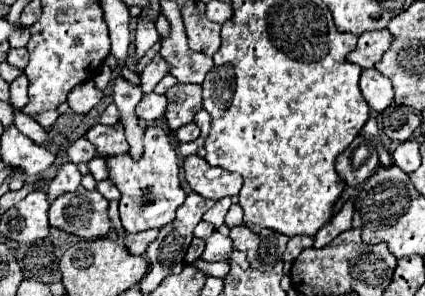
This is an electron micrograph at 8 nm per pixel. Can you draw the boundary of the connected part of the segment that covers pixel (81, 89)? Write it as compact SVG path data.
M86 80L68 94L68 106L76 114L86 114L100 102L100 98L102 98L102 90L98 90L92 80Z

